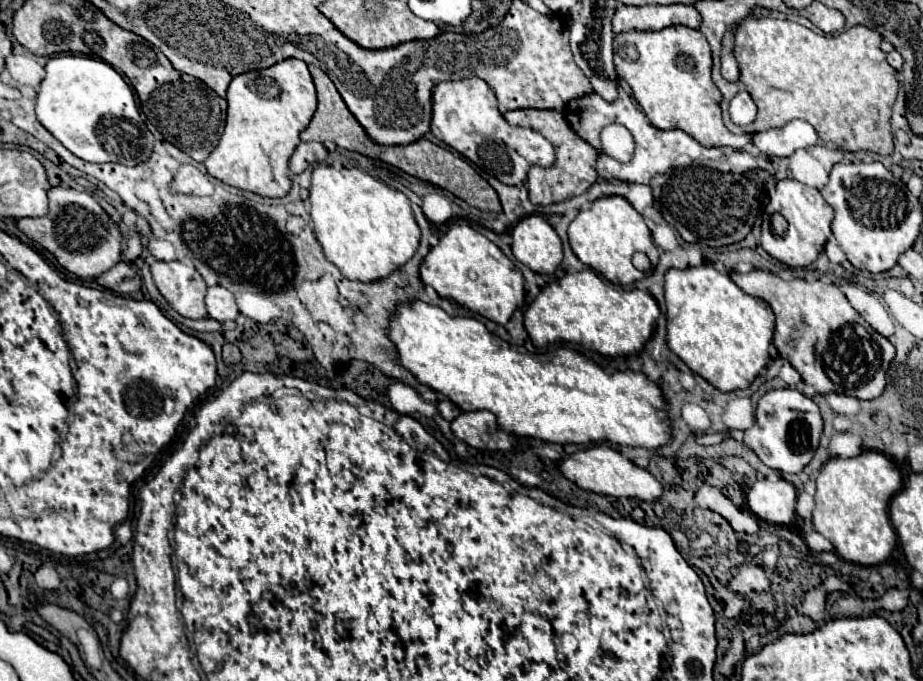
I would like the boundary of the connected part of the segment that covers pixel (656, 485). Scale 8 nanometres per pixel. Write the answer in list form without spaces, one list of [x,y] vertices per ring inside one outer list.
[[[598,444],[584,452],[576,452],[560,462],[562,474],[572,480],[582,490],[592,490],[596,494],[614,498],[638,498],[642,502],[658,502],[662,498],[662,482],[656,480],[648,470],[636,466],[632,460],[624,458],[616,448],[608,444]]]

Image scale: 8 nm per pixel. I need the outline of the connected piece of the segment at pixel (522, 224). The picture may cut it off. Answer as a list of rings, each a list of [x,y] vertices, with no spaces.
[[[540,214],[526,216],[512,228],[512,252],[538,274],[554,274],[564,258],[560,236]]]

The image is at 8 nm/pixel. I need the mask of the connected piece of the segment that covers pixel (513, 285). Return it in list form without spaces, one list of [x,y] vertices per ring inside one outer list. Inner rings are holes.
[[[454,224],[438,242],[438,246],[434,246],[428,256],[424,258],[422,266],[420,266],[420,278],[426,286],[432,286],[442,298],[452,298],[458,304],[470,308],[472,312],[494,320],[498,324],[506,324],[512,316],[512,312],[524,302],[524,276],[520,272],[520,268],[494,244],[490,242],[486,236],[482,236],[480,232],[476,232],[474,228],[466,226],[466,224]]]

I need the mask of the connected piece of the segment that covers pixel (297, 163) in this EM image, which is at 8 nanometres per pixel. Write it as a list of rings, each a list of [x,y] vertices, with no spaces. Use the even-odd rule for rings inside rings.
[[[300,142],[290,158],[292,172],[304,172],[314,162],[324,162],[328,158],[328,150],[320,142]]]

